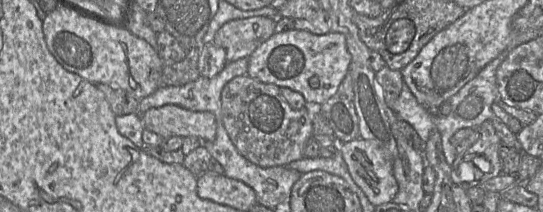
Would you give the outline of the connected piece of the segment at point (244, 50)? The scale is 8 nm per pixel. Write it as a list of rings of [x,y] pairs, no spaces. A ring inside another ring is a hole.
[[[265,16],[231,20],[218,29],[212,43],[225,49],[227,62],[249,58],[276,33],[275,27],[276,20]]]

